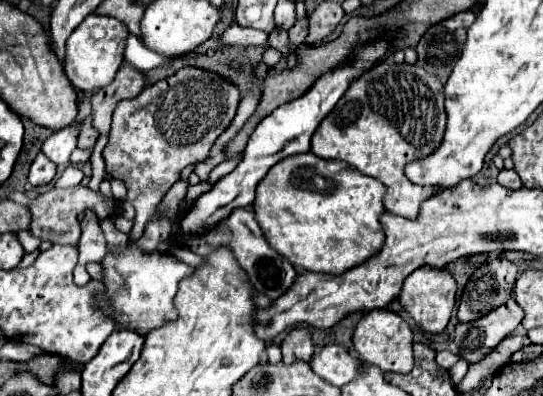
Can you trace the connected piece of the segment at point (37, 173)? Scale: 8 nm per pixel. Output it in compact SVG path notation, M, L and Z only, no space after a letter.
M39 153L39 155L35 157L31 169L29 169L29 183L31 183L33 187L45 185L45 183L49 183L53 177L55 177L55 163L49 161L49 159L45 159L45 155Z

